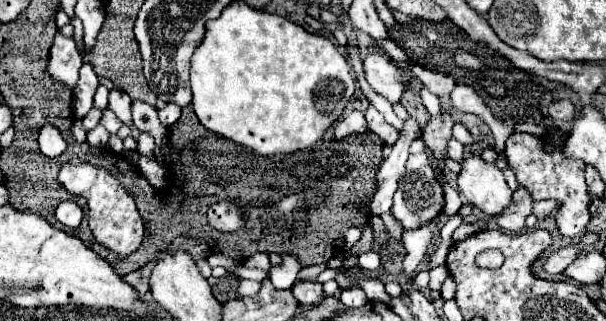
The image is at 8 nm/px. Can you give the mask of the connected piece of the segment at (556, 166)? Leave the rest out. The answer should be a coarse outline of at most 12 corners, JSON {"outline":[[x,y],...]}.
{"outline":[[528,133],[506,139],[514,175],[534,201],[558,201],[558,229],[590,221],[584,163]]}

